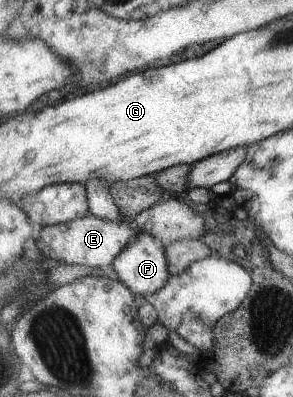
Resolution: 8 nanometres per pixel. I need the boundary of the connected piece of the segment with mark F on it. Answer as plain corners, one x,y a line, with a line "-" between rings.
150,233
136,235
136,239
120,253
119,257
113,262
112,268
118,279
123,282
140,300
146,296
160,292
171,279
169,271
169,260
167,257
167,246
156,239

